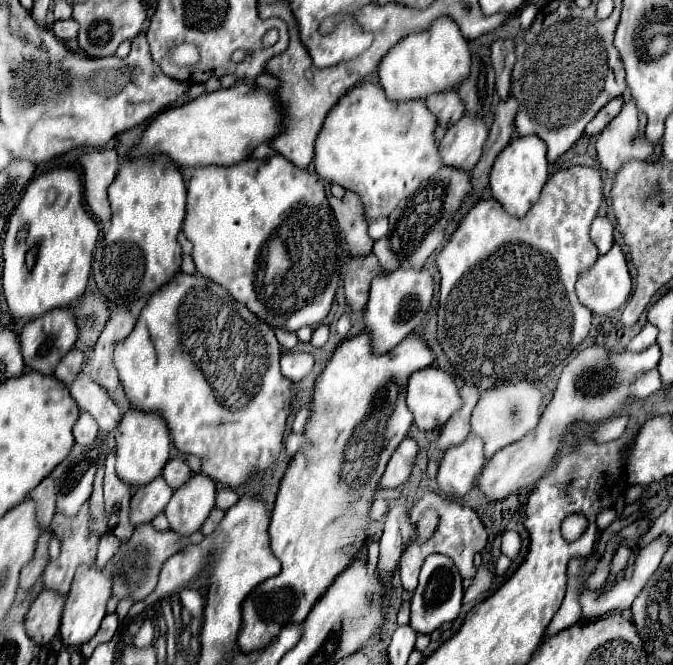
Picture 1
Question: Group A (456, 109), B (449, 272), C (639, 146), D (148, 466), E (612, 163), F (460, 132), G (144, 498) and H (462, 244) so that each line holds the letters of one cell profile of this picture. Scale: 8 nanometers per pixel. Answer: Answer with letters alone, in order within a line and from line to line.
A
B H
C E
D
F
G

